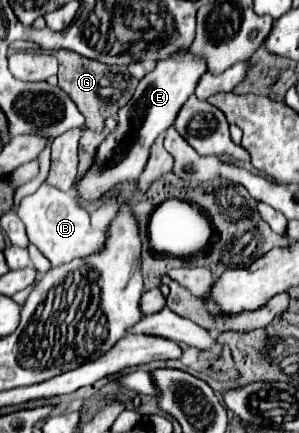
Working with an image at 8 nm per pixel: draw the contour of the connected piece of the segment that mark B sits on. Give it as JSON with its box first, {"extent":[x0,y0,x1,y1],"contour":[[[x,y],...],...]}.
{"extent":[16,184,106,266],"contour":[[[42,184],[34,194],[24,196],[16,214],[26,226],[28,240],[52,262],[52,266],[90,256],[90,252],[98,252],[98,248],[102,248],[102,240],[106,238],[102,230],[94,230],[90,226],[88,212],[78,206],[78,202],[68,192],[50,188],[48,184]]]}

